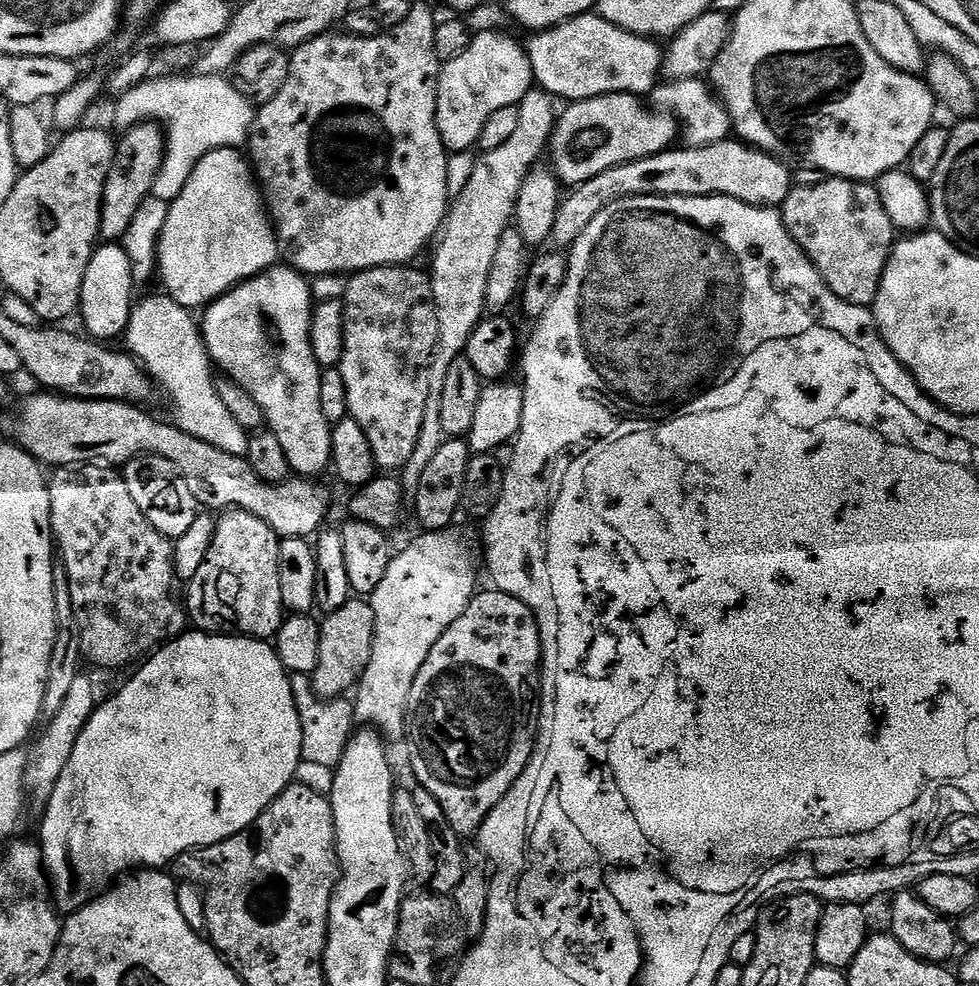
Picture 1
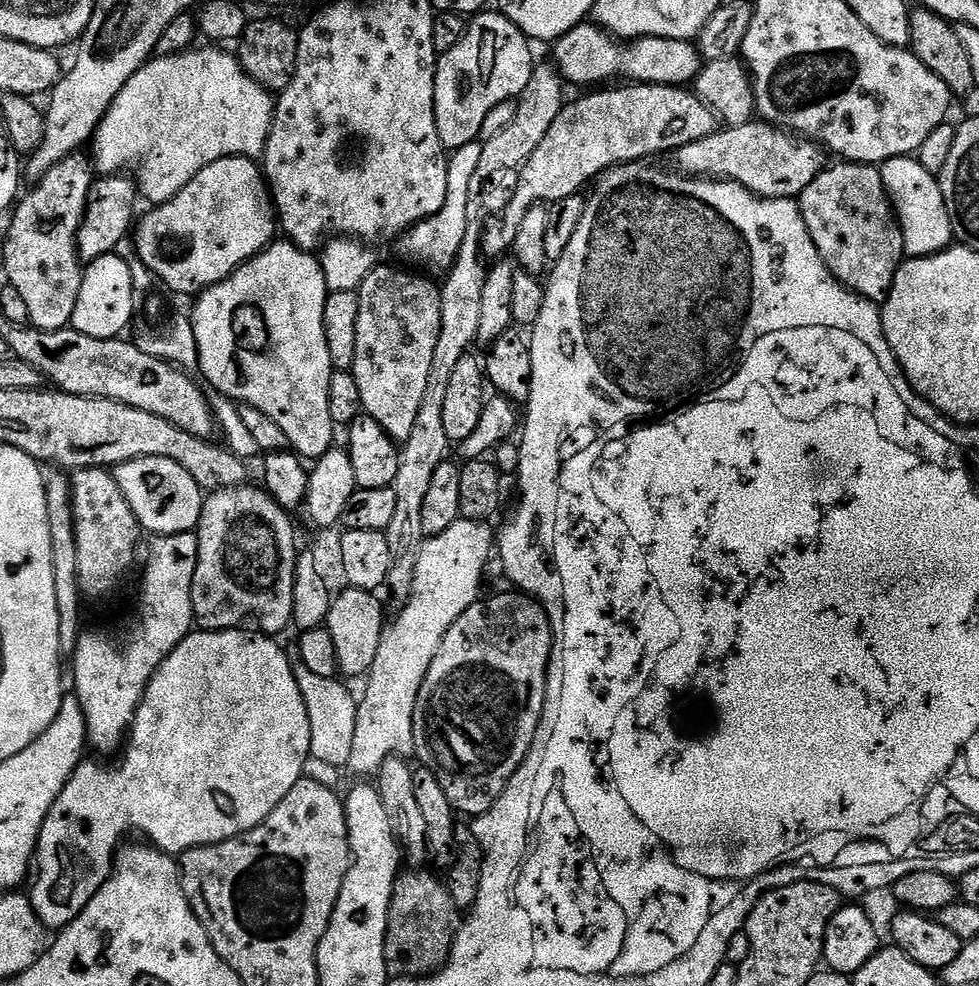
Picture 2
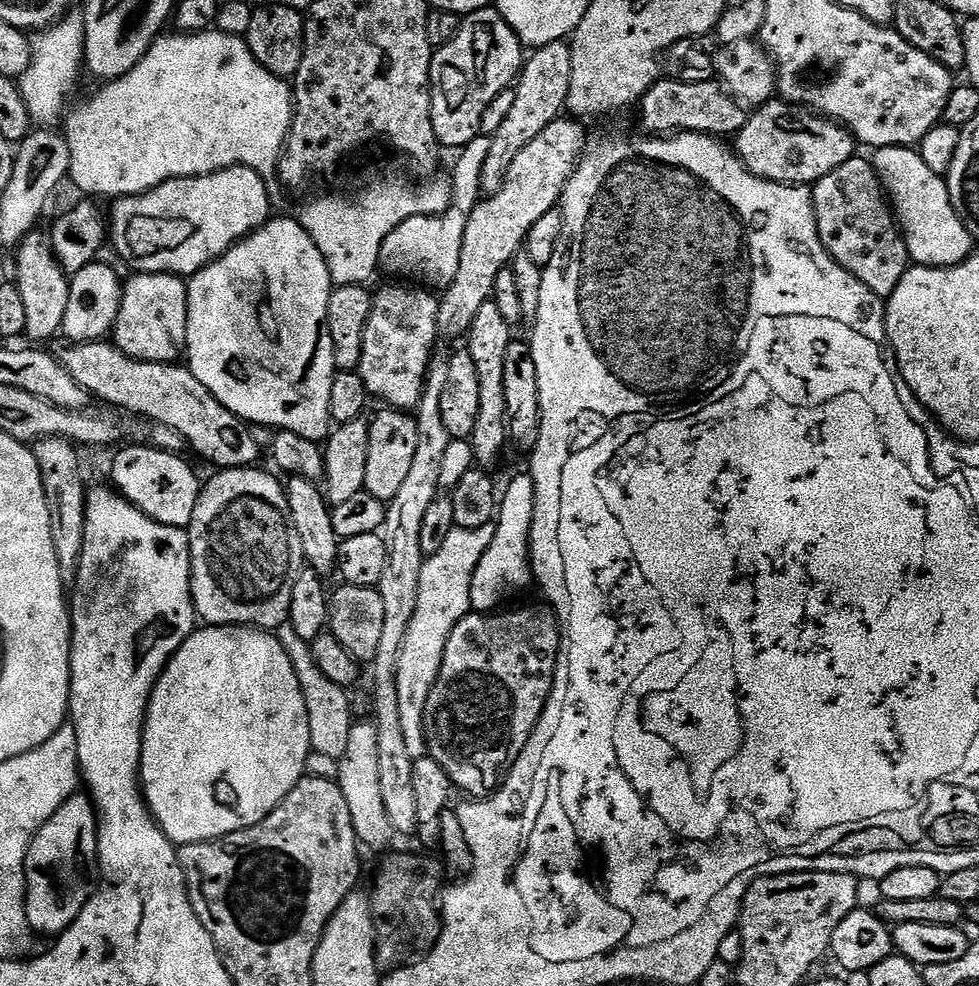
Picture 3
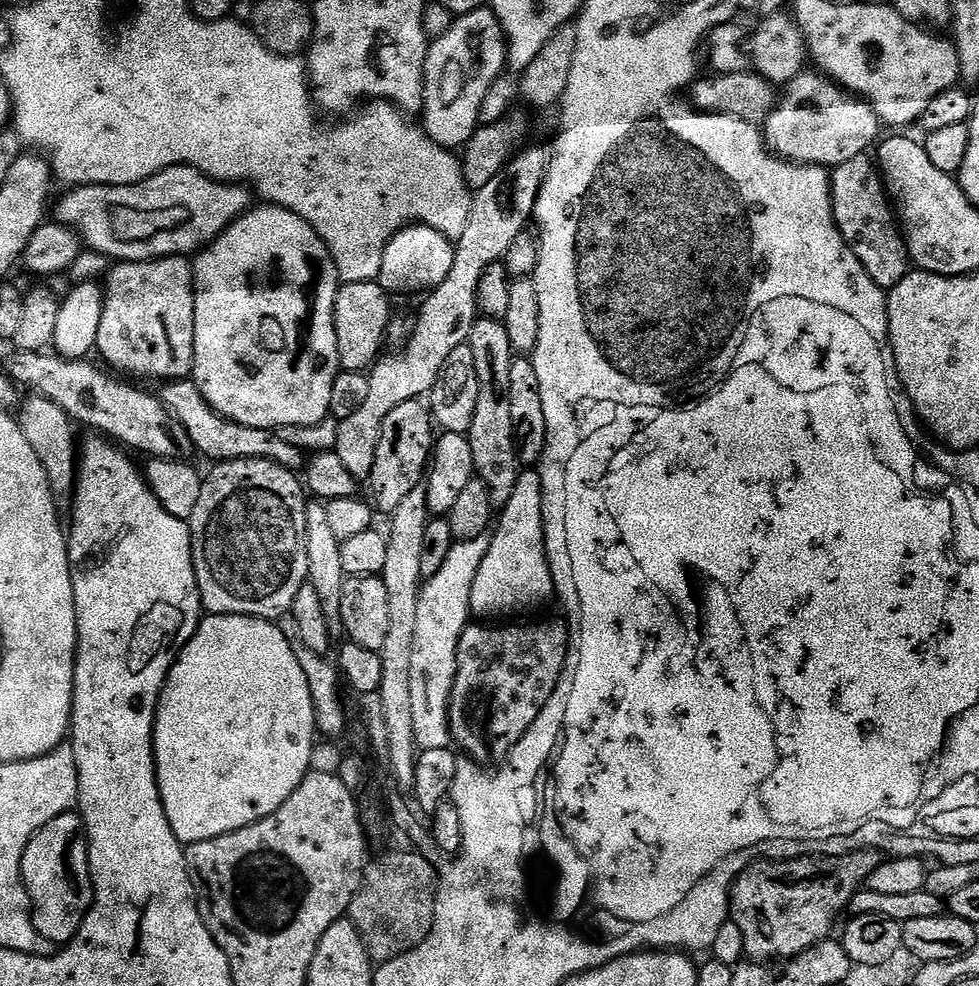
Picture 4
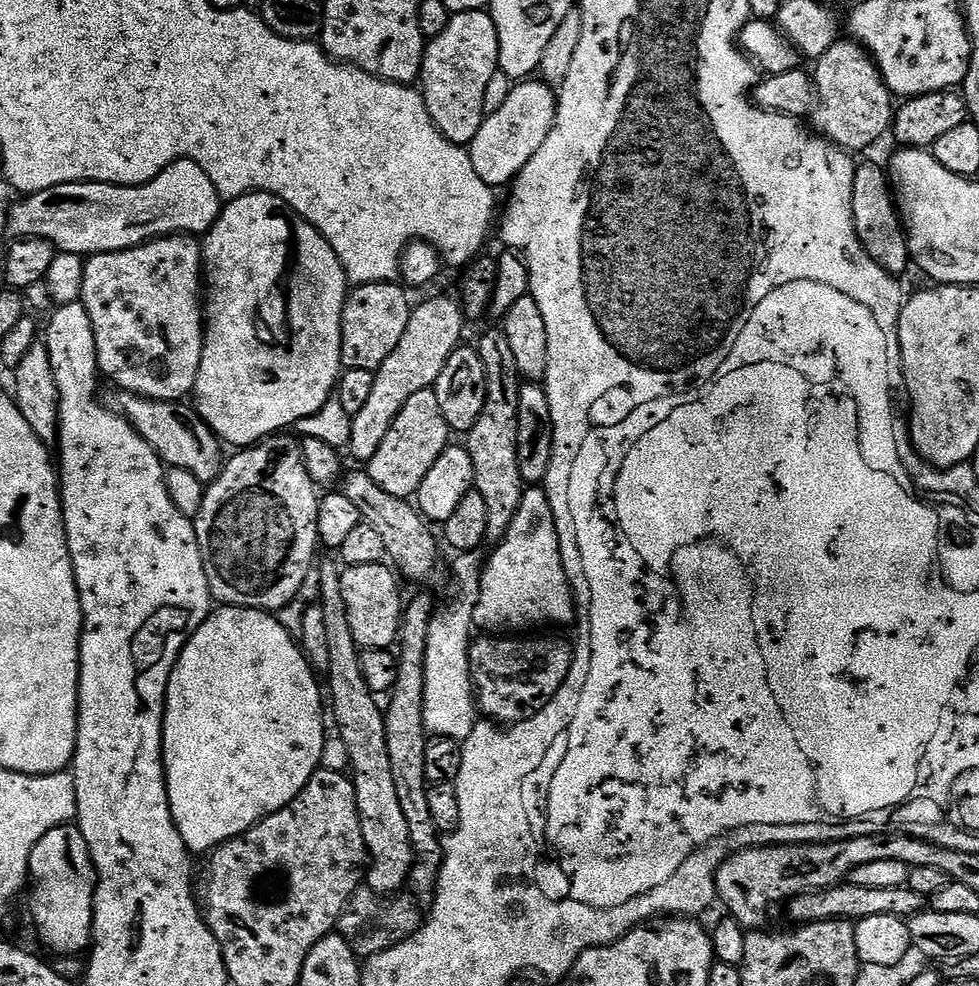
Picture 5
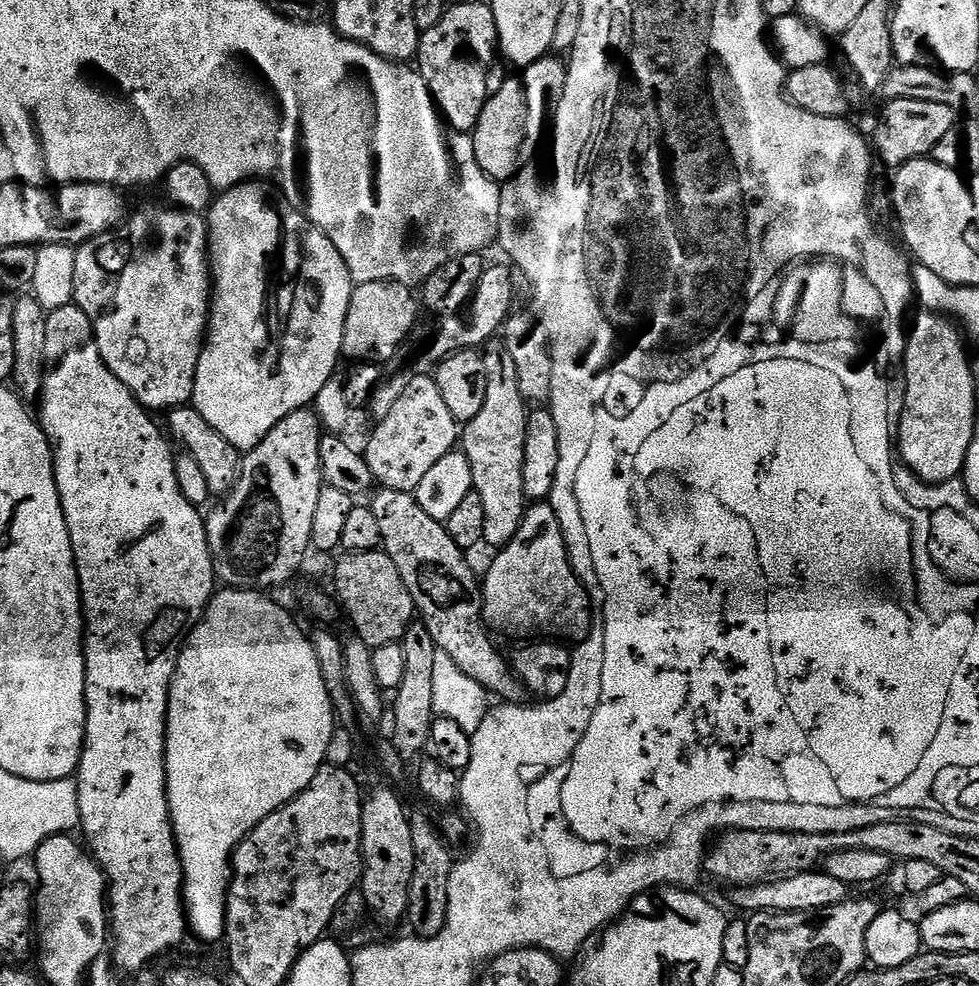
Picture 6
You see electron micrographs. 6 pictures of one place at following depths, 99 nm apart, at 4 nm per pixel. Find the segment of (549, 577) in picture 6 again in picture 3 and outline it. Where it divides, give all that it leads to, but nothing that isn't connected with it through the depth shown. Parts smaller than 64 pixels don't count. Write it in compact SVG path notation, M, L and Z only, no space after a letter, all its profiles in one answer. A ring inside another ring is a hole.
M531 475L516 476L508 485L503 485L502 495L498 500L498 511L494 521L493 542L482 554L477 569L470 582L470 604L472 612L494 612L501 607L504 596L515 588L524 588L533 583L532 559L528 557L530 530L534 518L534 482Z

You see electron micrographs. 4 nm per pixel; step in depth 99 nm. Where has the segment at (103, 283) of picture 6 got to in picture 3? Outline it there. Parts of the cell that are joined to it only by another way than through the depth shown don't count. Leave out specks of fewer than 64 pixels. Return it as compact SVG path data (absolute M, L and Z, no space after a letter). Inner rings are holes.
M136 272L129 280L127 277L122 284L120 310L110 340L135 360L155 364L177 363L188 351L188 286L185 277L175 276L173 272Z

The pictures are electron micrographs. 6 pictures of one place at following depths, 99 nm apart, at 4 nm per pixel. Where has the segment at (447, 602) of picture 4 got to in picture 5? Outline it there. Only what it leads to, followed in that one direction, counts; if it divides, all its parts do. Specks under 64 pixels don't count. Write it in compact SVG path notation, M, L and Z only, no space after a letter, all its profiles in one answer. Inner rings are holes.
M481 551L459 553L455 559L456 600L433 613L426 640L426 676L423 682L423 722L429 733L463 741L478 723L478 706L469 674L468 649L472 641L473 606L480 590L484 556Z

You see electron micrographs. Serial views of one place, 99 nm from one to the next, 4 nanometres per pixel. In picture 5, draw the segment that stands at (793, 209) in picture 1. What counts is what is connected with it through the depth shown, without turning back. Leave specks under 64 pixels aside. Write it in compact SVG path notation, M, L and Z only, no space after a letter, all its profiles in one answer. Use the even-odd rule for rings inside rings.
M857 163L854 174L854 192L852 194L852 213L854 214L854 230L856 237L862 242L866 254L882 266L882 270L893 276L903 277L903 272L910 268L908 254L908 236L904 233L904 225L900 222L900 213L892 194L892 185L887 171L876 164Z

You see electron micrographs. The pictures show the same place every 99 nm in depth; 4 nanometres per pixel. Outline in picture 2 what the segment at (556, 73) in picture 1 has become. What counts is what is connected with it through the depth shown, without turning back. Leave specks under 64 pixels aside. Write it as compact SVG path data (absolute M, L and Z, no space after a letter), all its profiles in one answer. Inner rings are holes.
M592 22L580 24L555 41L555 67L569 85L604 86L621 81L638 84L674 84L688 86L695 81L702 67L700 49L691 40L671 40L643 36L640 40L621 42Z

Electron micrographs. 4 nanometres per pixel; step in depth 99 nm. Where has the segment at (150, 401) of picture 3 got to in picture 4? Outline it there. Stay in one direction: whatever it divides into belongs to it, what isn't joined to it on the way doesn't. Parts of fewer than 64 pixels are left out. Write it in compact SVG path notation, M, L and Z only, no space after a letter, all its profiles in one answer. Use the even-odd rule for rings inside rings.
M170 380L159 389L158 395L163 404L186 426L186 434L190 434L193 447L197 453L209 456L212 462L226 460L245 460L246 458L262 458L270 462L278 462L286 470L297 474L303 473L306 467L306 452L303 452L296 444L283 440L279 431L271 428L255 428L254 426L242 426L238 422L228 420L225 416L219 416L213 408L202 398L196 381Z

